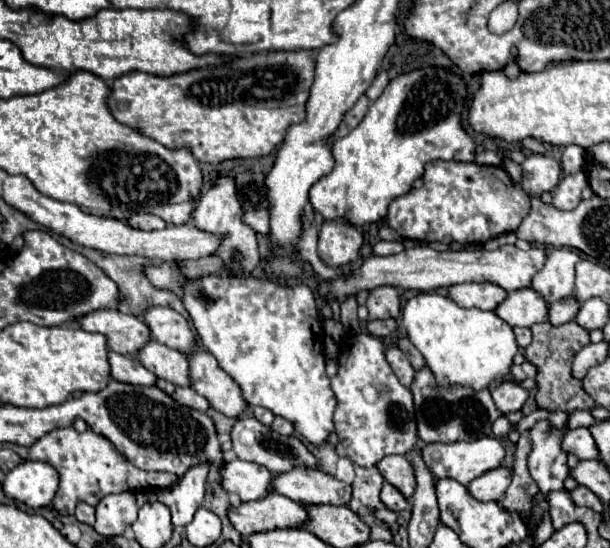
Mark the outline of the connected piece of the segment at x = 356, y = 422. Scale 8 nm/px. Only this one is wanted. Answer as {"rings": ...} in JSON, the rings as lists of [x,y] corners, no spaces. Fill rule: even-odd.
{"rings":[[[360,333],[354,337],[352,345],[344,345],[344,353],[340,353],[338,357],[338,373],[332,377],[332,391],[338,401],[334,413],[334,425],[338,435],[338,443],[336,443],[338,457],[348,457],[360,467],[374,467],[386,455],[392,453],[406,455],[418,447],[420,439],[416,437],[416,415],[414,415],[412,393],[408,387],[404,387],[398,381],[398,377],[390,369],[384,357],[384,345],[374,335]]]}

